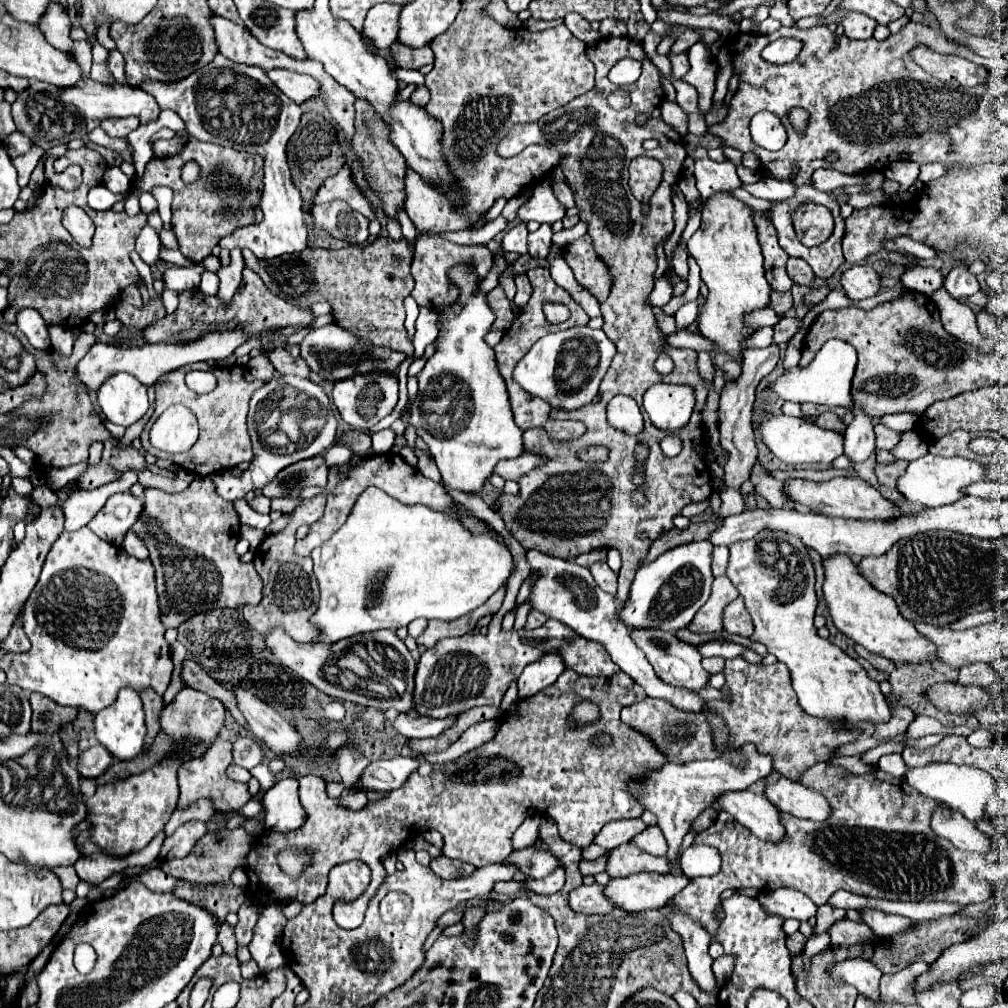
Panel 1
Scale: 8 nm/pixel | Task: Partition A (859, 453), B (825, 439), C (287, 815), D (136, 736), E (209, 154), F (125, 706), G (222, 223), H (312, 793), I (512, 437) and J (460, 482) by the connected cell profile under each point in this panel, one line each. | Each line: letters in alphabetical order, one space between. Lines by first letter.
A
B
C
D F
E G
H
I J

